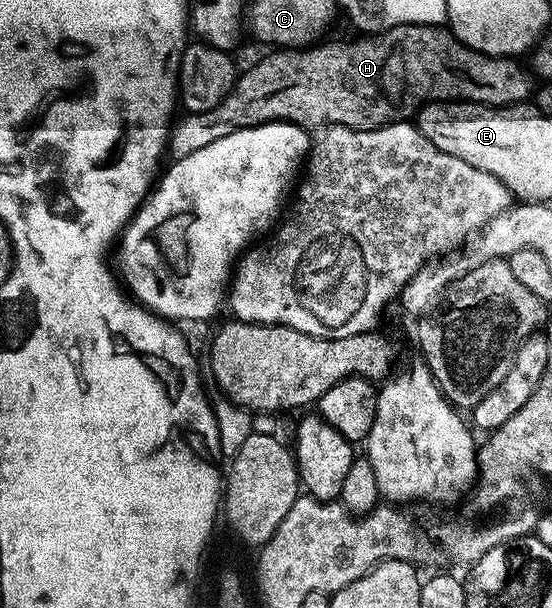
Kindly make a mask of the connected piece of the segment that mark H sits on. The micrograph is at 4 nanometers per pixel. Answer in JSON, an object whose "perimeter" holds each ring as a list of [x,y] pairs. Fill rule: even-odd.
{"perimeter":[[[396,25],[392,28],[386,28],[379,35],[368,35],[362,40],[365,41],[332,41],[329,45],[313,44],[311,47],[296,48],[288,47],[283,51],[272,51],[269,57],[264,57],[257,63],[253,69],[248,69],[239,74],[236,78],[236,84],[218,103],[218,107],[210,107],[210,111],[201,113],[185,112],[184,118],[177,120],[170,130],[170,153],[173,158],[185,157],[190,155],[190,151],[198,151],[198,147],[204,147],[206,143],[212,143],[214,139],[222,139],[222,135],[230,135],[239,129],[245,129],[251,125],[264,125],[268,121],[288,121],[291,125],[300,125],[303,129],[309,131],[319,130],[321,127],[330,125],[348,125],[352,129],[370,129],[377,125],[385,124],[397,116],[399,109],[408,109],[411,105],[415,107],[423,106],[433,99],[459,99],[462,101],[471,101],[477,105],[490,105],[493,107],[516,107],[533,96],[534,77],[527,68],[519,65],[519,60],[511,57],[487,57],[484,53],[471,49],[463,45],[456,37],[453,37],[447,28],[439,25]]]}

